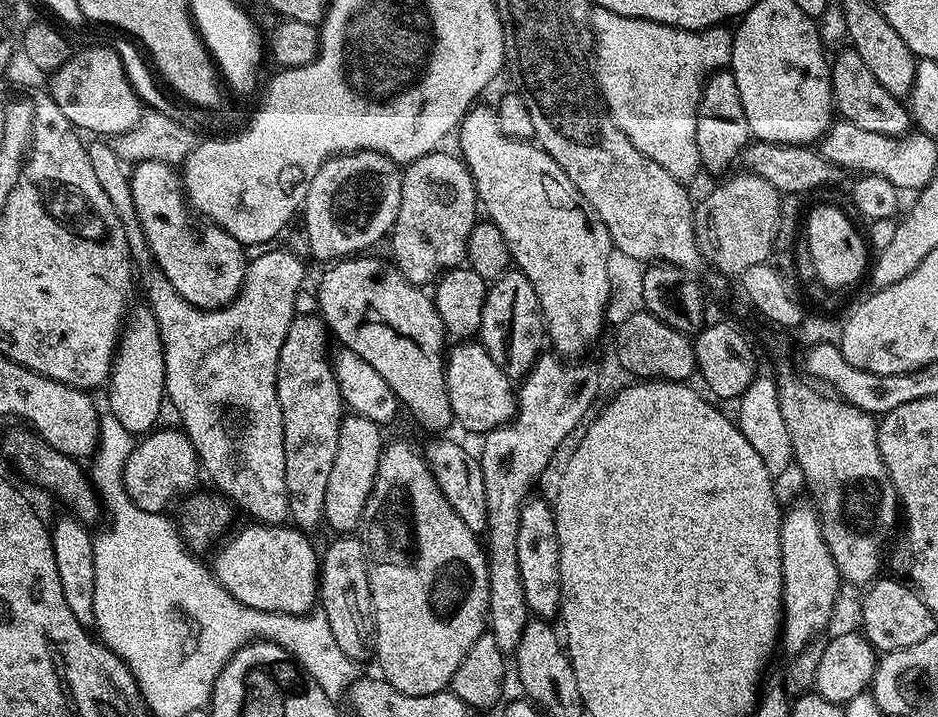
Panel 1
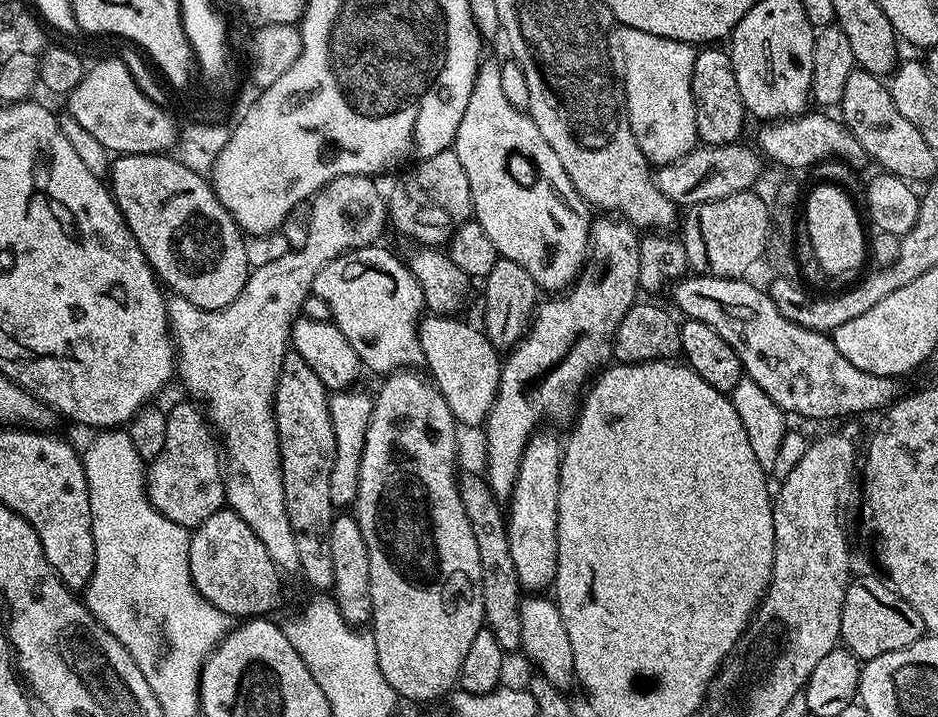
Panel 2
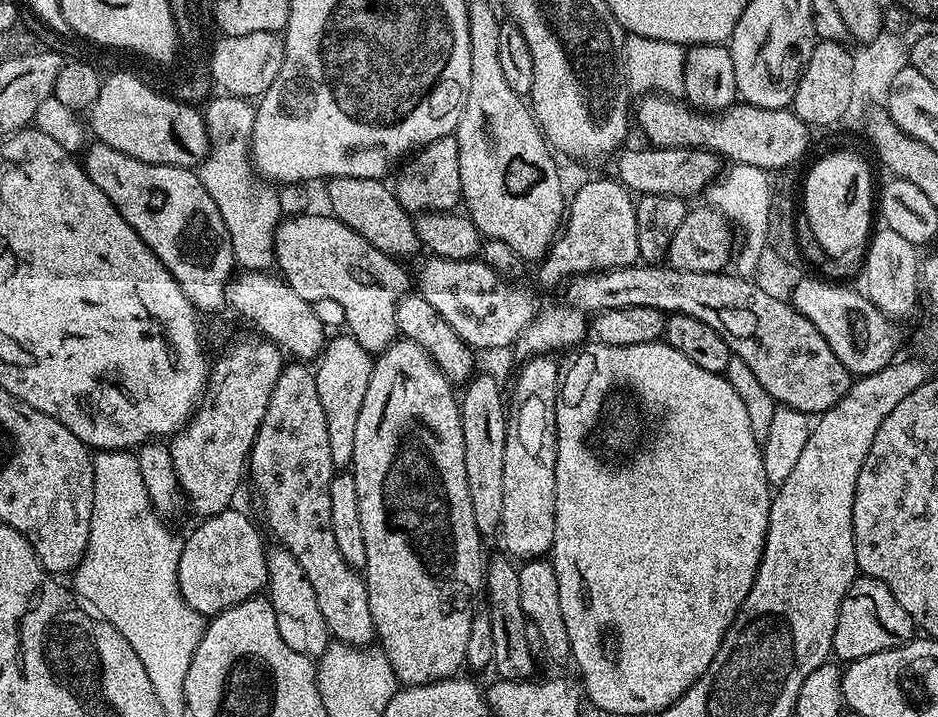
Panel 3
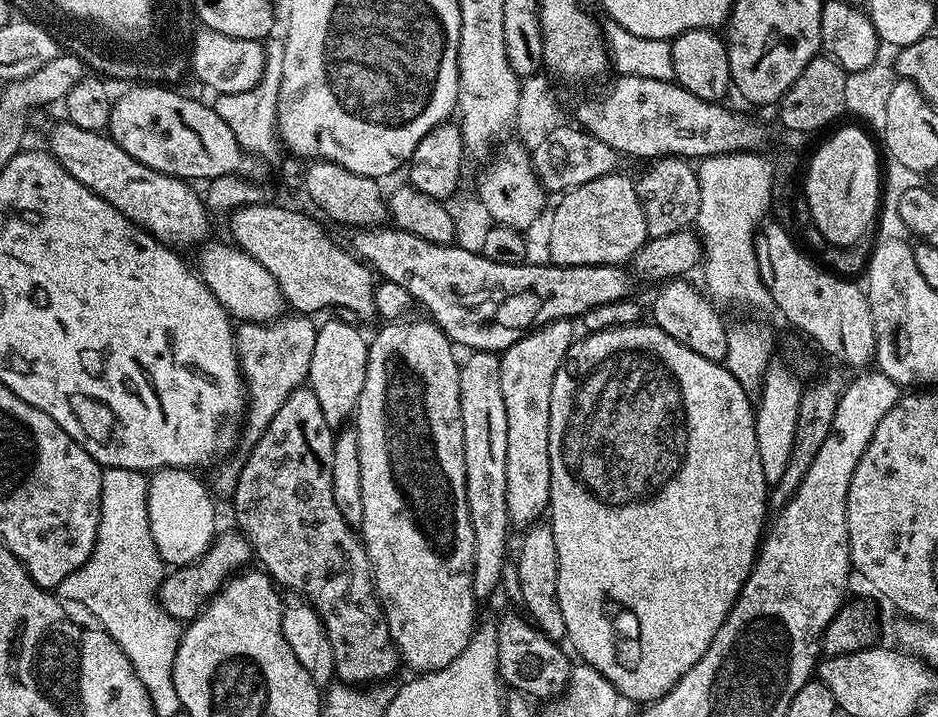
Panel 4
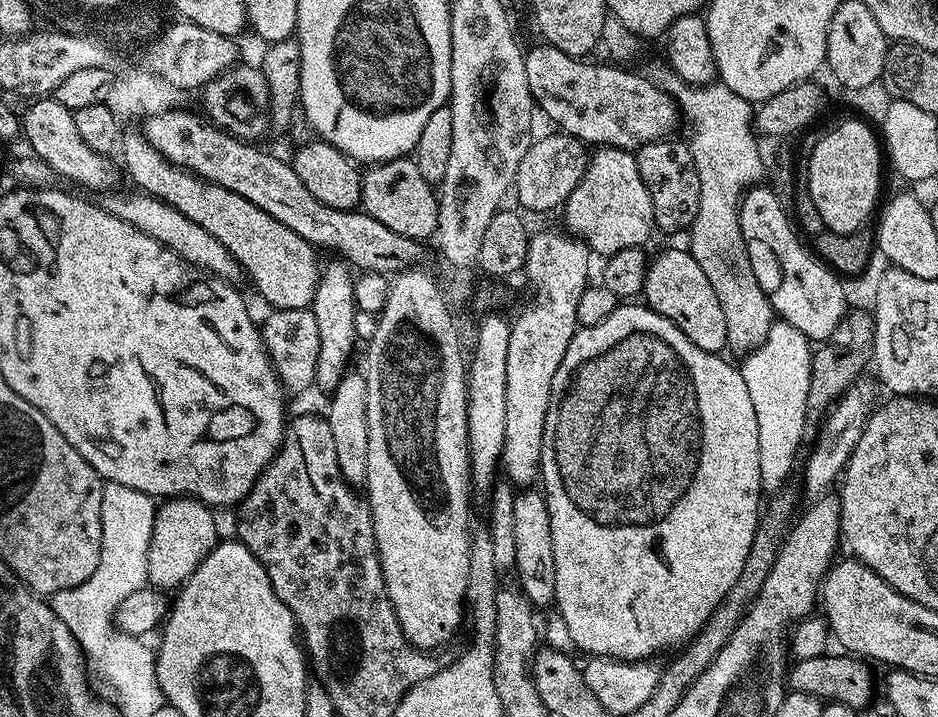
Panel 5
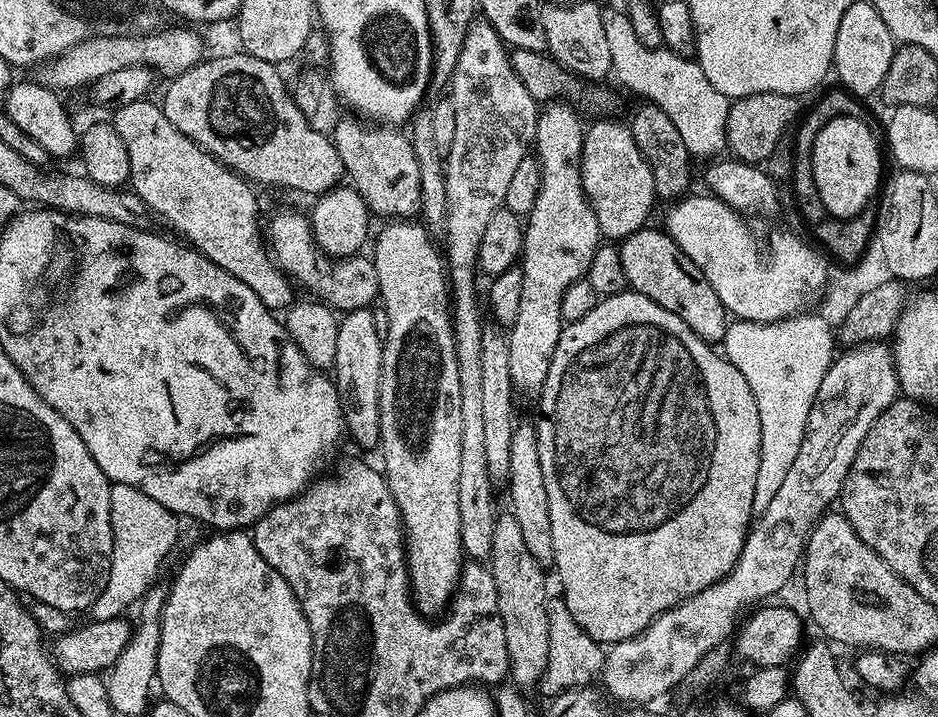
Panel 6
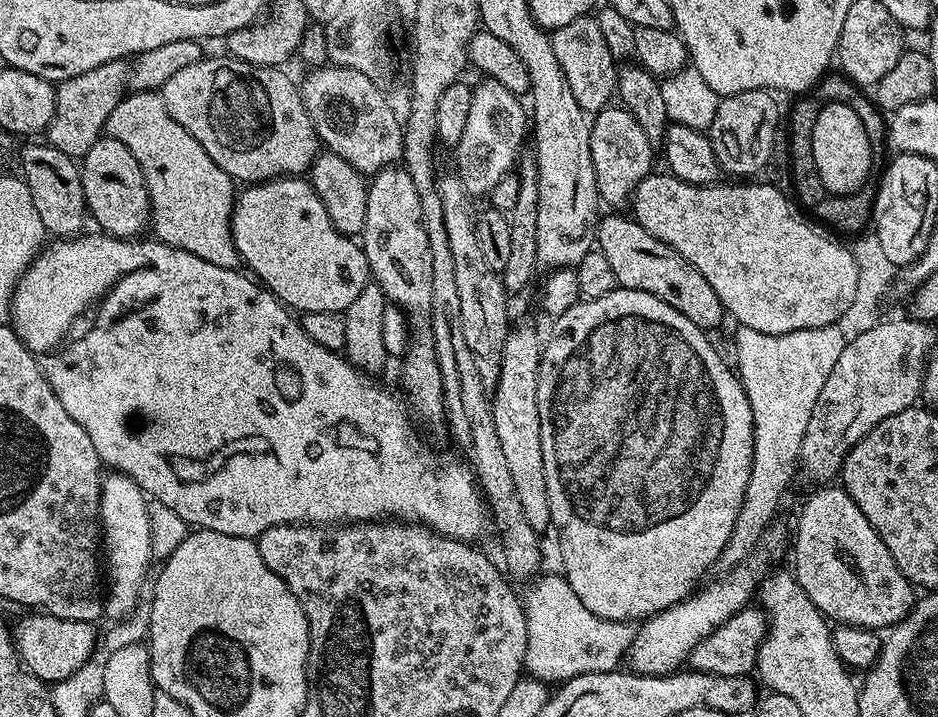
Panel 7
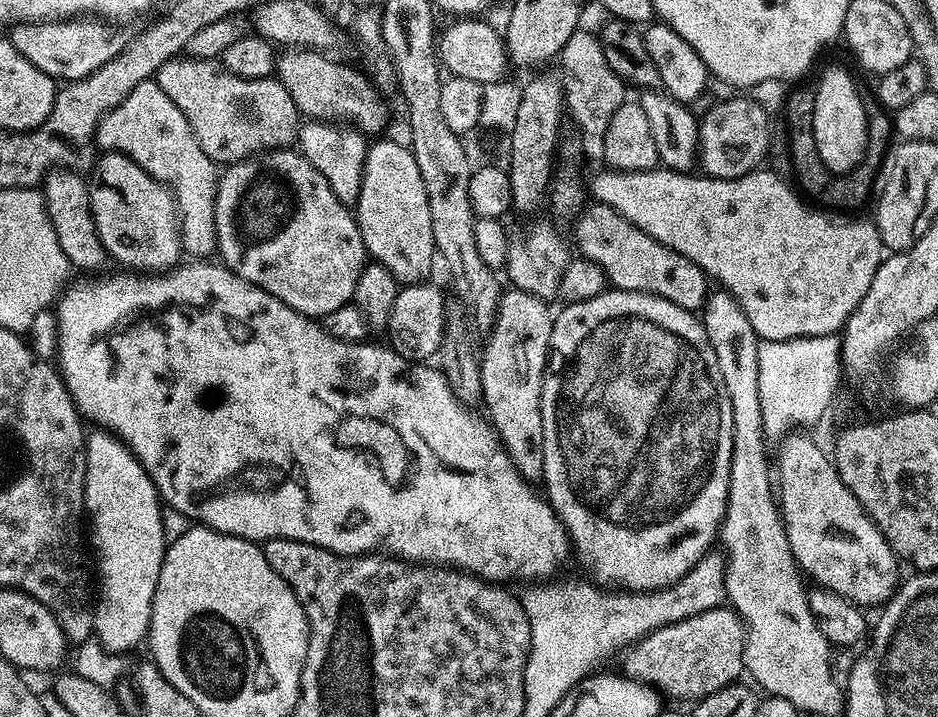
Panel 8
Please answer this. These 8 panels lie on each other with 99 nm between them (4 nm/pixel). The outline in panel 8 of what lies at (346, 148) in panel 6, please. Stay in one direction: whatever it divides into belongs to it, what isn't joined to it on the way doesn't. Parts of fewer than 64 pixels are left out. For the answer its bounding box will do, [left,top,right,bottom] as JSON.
[274,46,388,134]

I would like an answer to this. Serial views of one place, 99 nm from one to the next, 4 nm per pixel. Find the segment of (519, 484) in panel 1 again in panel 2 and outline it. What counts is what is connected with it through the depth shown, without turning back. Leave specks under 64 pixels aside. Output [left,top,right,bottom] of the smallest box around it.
[482,214,640,502]

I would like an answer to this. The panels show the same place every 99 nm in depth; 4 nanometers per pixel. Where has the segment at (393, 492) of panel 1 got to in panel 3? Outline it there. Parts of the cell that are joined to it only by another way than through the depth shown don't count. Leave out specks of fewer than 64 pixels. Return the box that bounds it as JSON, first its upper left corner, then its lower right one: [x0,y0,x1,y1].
[350,338,486,685]

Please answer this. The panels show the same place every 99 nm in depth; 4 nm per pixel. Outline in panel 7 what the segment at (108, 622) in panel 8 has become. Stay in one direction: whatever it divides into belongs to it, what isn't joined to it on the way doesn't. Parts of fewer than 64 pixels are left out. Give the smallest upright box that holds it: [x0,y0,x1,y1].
[100,475,153,622]

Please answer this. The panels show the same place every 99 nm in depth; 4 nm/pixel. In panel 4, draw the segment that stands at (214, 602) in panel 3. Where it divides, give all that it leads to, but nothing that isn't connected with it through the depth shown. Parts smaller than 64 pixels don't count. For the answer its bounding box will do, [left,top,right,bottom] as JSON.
[158,531,253,622]

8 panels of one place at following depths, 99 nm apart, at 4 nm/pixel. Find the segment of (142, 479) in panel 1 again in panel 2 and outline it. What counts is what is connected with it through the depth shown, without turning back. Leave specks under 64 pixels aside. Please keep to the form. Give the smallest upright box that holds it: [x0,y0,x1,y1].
[146,403,226,530]

